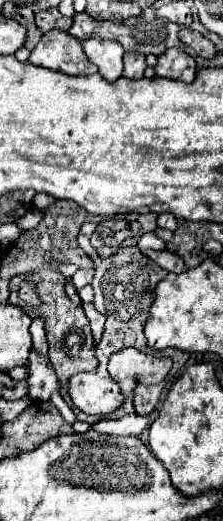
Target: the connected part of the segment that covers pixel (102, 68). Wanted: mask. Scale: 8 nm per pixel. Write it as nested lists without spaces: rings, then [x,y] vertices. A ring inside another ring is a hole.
[[[88,37],[82,41],[82,47],[88,55],[88,59],[98,65],[98,73],[106,81],[116,81],[122,77],[122,55],[124,49],[116,41],[106,41],[98,37]]]

